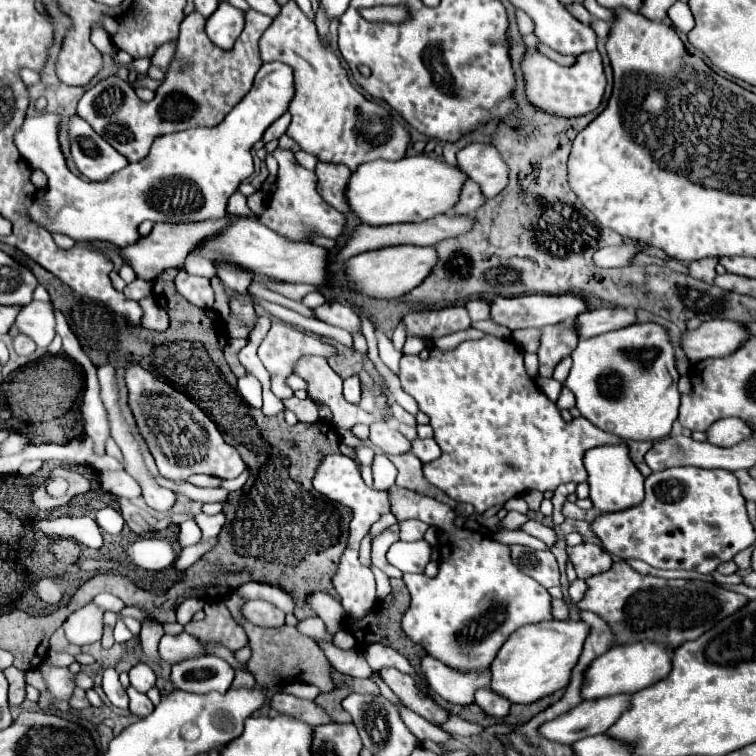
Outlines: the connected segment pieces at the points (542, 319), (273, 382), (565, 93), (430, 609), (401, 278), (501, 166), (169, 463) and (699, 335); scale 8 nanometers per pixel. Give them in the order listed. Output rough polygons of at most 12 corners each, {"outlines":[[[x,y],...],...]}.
{"outlines":[[[578,295],[494,297],[490,319],[510,331],[586,311]],[[272,323],[257,354],[276,397],[292,397],[286,379],[304,355],[336,355],[320,337]],[[598,51],[562,67],[522,55],[524,93],[540,111],[580,117],[606,89]],[[398,485],[398,521],[438,529],[438,575],[402,577],[402,631],[460,671],[490,667],[552,597],[510,545]],[[392,245],[346,263],[348,287],[394,299],[438,263],[434,247]],[[470,143],[458,165],[486,197],[508,185],[508,165],[494,145]],[[136,363],[130,409],[162,477],[246,463],[186,395]],[[712,319],[680,335],[690,363],[724,357],[748,339],[740,323]]]}

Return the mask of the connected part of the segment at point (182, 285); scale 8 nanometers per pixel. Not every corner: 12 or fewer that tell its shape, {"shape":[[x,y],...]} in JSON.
{"shape":[[180,271],[178,293],[192,305],[210,309],[212,287],[206,277]]}

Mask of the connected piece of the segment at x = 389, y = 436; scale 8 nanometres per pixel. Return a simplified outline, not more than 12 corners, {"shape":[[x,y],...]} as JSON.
{"shape":[[386,421],[370,425],[370,441],[384,455],[410,451],[410,441]]}

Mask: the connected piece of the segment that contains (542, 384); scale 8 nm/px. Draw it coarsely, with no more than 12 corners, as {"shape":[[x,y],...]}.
{"shape":[[538,376],[536,383],[550,400],[557,401],[562,384]]}

